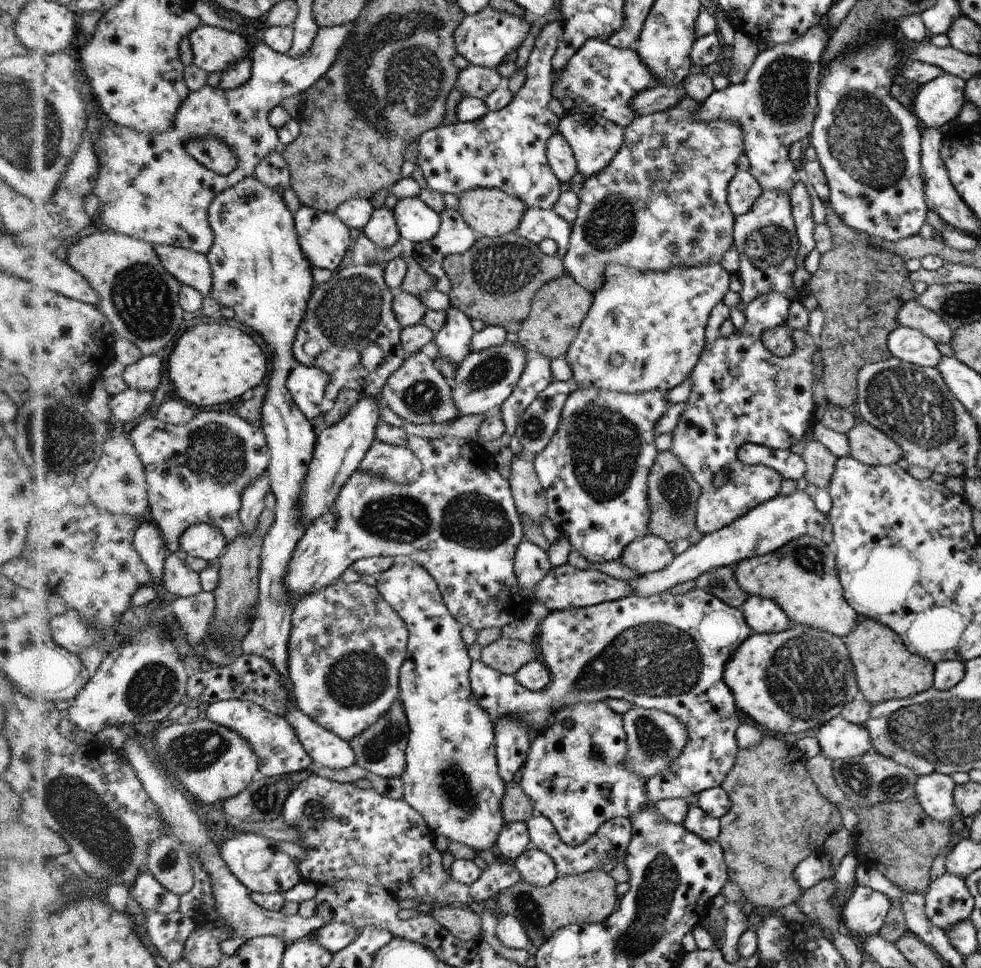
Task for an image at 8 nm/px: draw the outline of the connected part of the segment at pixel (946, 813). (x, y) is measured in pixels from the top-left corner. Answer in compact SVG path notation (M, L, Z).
M932 773L917 779L915 797L931 817L951 822L960 813L954 800L956 784L951 775Z

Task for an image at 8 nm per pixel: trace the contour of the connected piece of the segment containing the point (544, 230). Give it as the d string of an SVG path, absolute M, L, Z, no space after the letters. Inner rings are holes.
M530 207L516 232L534 244L540 244L545 238L554 240L557 244L556 255L563 258L569 252L569 238L573 226L553 209Z

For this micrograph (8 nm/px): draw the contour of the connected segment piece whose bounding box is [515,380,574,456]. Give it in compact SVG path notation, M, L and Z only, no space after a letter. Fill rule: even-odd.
M553 380L528 406L515 430L524 451L536 456L549 444L560 424L561 410L573 390L572 382Z

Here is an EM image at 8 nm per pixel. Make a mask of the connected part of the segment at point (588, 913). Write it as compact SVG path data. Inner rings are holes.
M601 869L579 875L558 876L548 887L534 886L518 881L495 896L496 906L502 914L515 916L534 946L542 946L562 927L588 923L601 923L612 915L616 906L616 881Z

